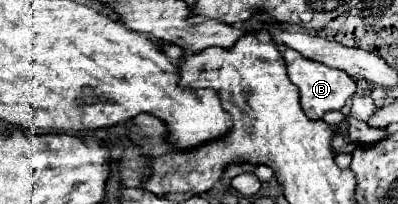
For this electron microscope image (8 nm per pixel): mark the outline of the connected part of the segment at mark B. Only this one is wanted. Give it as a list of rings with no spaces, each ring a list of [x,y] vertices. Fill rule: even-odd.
[[[289,50],[283,52],[283,58],[287,64],[289,80],[299,88],[301,108],[305,116],[309,116],[311,120],[321,120],[323,114],[329,110],[341,110],[345,102],[355,94],[355,82],[345,72],[333,70],[325,64],[317,64],[313,60],[305,60],[303,56],[297,56],[297,52],[289,52]]]

